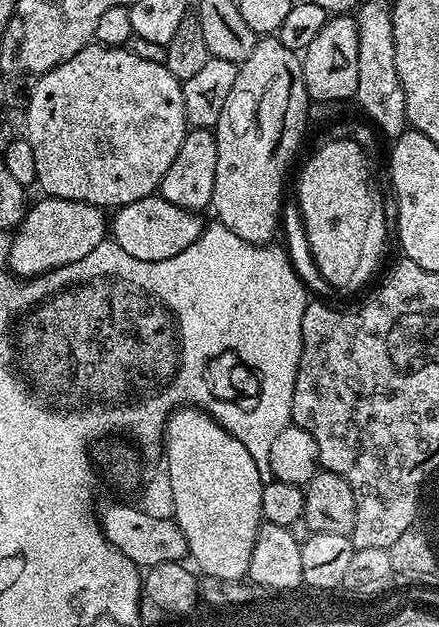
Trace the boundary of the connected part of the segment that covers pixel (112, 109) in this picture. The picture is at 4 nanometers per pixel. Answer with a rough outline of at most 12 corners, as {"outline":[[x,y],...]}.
{"outline":[[118,46],[34,79],[48,198],[158,191],[189,129],[179,79]]}

